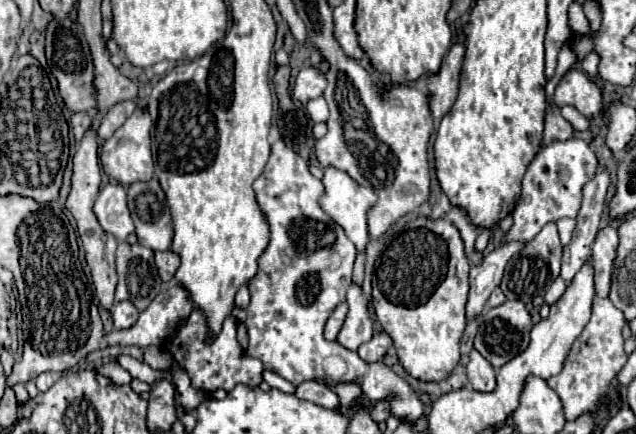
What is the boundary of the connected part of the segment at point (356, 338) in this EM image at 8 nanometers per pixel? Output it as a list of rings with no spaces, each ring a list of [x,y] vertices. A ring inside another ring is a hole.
[[[351,283],[351,287],[347,289],[347,303],[349,303],[349,313],[339,331],[337,341],[347,349],[357,351],[361,343],[367,343],[373,337],[373,323],[367,307],[368,300],[363,297],[361,285]]]

